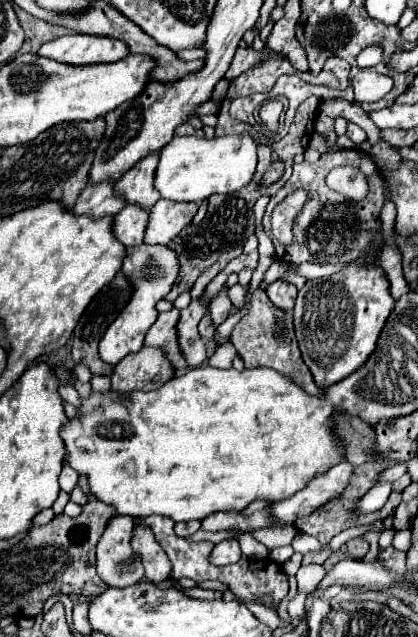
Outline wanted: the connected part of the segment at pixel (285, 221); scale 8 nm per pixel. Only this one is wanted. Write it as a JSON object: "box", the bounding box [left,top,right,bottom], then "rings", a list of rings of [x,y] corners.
{"box":[271,189,307,245],"rings":[[[295,189],[281,205],[277,205],[277,209],[273,211],[271,223],[273,223],[273,239],[277,239],[283,245],[289,245],[293,241],[293,219],[297,217],[297,213],[301,211],[301,207],[307,201],[307,193],[303,189]]]}

